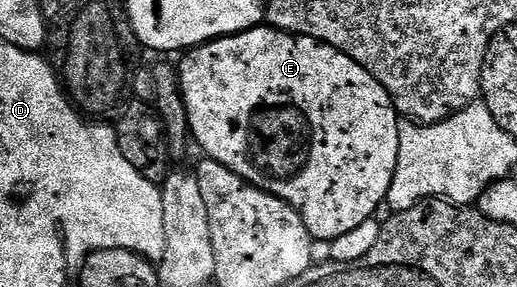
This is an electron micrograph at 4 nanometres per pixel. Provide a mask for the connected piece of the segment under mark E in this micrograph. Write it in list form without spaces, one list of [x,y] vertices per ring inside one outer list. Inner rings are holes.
[[[272,27],[245,29],[241,33],[231,34],[230,37],[207,41],[204,45],[188,50],[181,59],[181,94],[187,103],[189,132],[195,145],[205,152],[202,154],[208,160],[223,163],[223,167],[235,171],[235,175],[239,175],[247,183],[286,201],[301,216],[309,236],[314,241],[333,242],[337,237],[347,234],[365,220],[372,218],[376,214],[376,209],[386,204],[399,159],[399,114],[388,91],[367,70],[359,67],[355,59],[343,55],[343,51],[321,41],[310,37],[296,37],[293,33],[284,33]]]

